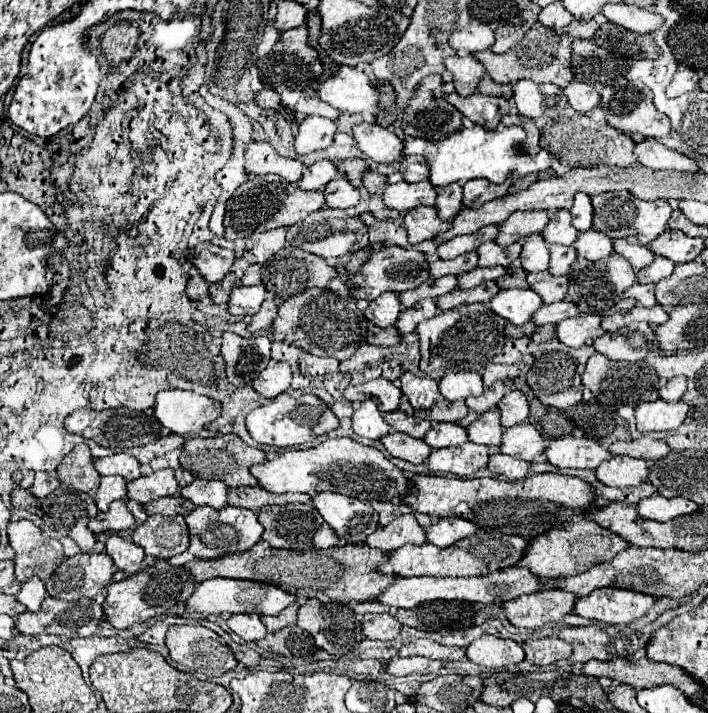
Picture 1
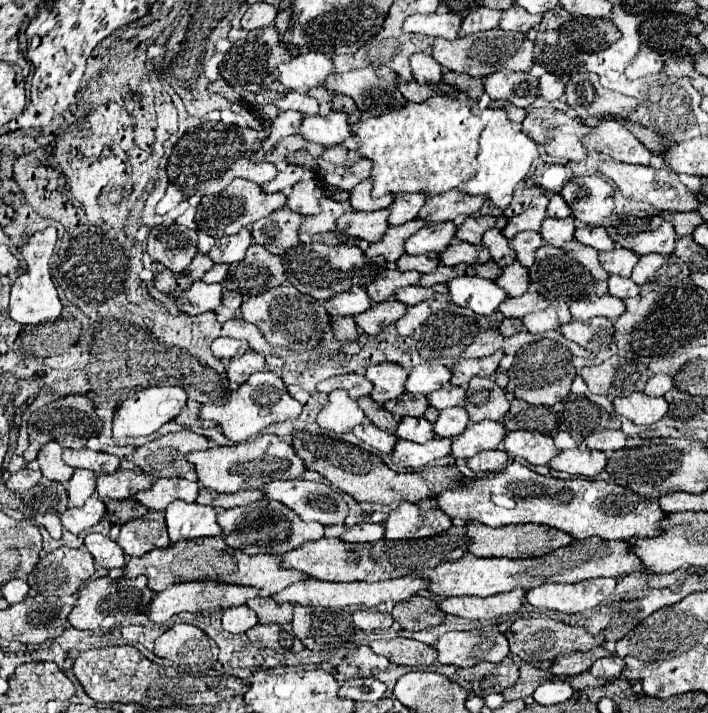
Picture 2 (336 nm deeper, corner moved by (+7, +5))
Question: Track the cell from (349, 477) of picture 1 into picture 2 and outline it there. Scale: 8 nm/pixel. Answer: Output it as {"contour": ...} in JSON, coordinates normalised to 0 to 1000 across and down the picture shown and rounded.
{"contour":[[[363,610],[338,624],[301,627],[295,633],[278,633],[264,638],[267,649],[275,652],[281,677],[306,691],[335,691],[346,686],[369,686],[386,672],[425,672],[434,661],[431,647],[417,635],[408,619],[391,610]]]}

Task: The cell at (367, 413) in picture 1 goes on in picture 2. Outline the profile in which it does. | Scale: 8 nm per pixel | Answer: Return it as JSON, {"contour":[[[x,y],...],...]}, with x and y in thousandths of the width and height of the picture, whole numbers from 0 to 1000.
{"contour":[[[476,546],[465,554],[465,565],[453,574],[448,593],[468,610],[493,607],[501,596],[510,596],[516,579],[507,574],[504,562],[493,557],[490,548]]]}

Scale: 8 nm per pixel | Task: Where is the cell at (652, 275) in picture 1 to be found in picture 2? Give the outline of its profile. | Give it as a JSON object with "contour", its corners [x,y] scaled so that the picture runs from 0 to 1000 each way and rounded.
{"contour":[[[869,346],[866,352],[860,355],[846,355],[846,366],[852,372],[852,377],[860,383],[860,386],[874,386],[874,388],[888,388],[894,374],[900,372],[903,360],[888,352],[888,349],[880,349],[880,346]]]}

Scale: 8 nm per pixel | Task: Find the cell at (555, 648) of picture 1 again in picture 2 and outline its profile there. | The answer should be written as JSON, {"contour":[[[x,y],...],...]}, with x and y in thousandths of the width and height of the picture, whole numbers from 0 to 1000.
{"contour":[[[727,868],[716,882],[713,893],[719,896],[719,907],[725,919],[733,919],[744,930],[756,927],[781,927],[781,921],[809,913],[832,913],[843,905],[852,905],[849,891],[835,891],[821,879],[806,879],[781,868]]]}

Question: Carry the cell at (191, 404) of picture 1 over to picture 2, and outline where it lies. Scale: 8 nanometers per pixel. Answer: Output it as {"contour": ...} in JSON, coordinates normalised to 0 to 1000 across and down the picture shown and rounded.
{"contour":[[[210,543],[191,551],[185,560],[177,560],[160,588],[160,613],[196,613],[219,607],[227,596],[244,590],[264,565],[264,551],[258,543]]]}

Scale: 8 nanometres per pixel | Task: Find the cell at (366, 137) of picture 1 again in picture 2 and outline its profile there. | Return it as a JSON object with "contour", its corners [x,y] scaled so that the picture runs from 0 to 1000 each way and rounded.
{"contour":[[[468,156],[462,164],[453,164],[453,161],[428,164],[425,189],[434,198],[442,198],[459,206],[473,206],[487,201],[490,192],[499,192],[499,184],[496,184],[496,175],[490,173],[487,158]]]}

